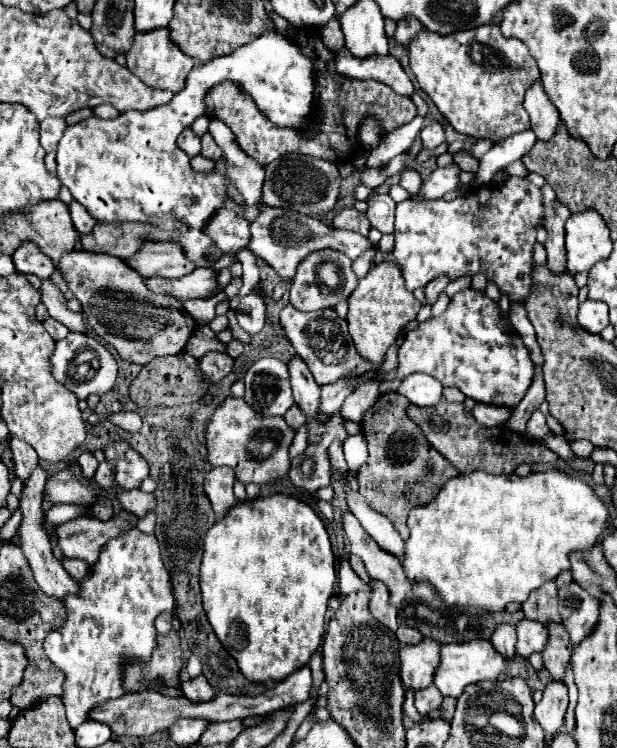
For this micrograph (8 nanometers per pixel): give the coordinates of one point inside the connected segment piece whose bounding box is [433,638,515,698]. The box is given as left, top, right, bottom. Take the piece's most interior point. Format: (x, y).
(461, 664)

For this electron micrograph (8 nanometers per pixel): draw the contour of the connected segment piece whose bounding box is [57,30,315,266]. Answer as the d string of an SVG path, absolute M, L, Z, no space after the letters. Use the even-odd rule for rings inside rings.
M277 30L265 32L263 36L257 36L251 44L245 44L243 48L237 48L235 52L227 56L219 56L215 60L209 60L203 66L195 66L185 82L185 88L175 94L175 98L167 106L159 106L147 112L123 112L113 120L103 120L97 116L91 116L87 120L81 120L73 126L67 126L63 132L63 138L57 146L57 176L63 186L67 186L73 194L73 198L83 204L95 220L107 220L107 222L151 222L159 228L177 230L179 232L179 244L183 246L189 260L193 260L197 266L211 266L205 256L209 256L209 246L213 244L211 238L207 238L201 232L201 226L215 214L217 208L221 208L223 198L227 196L227 180L217 170L211 174L197 174L193 172L189 164L189 156L179 150L175 144L177 136L193 124L193 120L205 112L203 96L205 92L223 82L231 80L237 82L251 98L257 102L257 106L267 114L271 122L277 126L299 126L299 122L311 112L313 104L313 62L303 56L293 40L285 38Z

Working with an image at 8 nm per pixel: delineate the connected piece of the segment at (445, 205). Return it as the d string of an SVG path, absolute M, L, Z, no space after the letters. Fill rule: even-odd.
M511 176L505 184L497 184L495 188L477 188L465 198L455 198L451 202L441 200L405 200L397 204L395 212L395 248L393 256L405 276L407 290L415 290L425 286L429 280L447 274L451 278L477 274L479 270L487 272L487 278L493 278L499 290L507 292L511 300L525 300L531 290L531 266L533 266L533 244L535 244L535 226L543 220L541 206L541 190L527 182L525 178Z

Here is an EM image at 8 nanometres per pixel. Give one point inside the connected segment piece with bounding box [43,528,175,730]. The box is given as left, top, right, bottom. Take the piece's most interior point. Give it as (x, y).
(110, 623)

